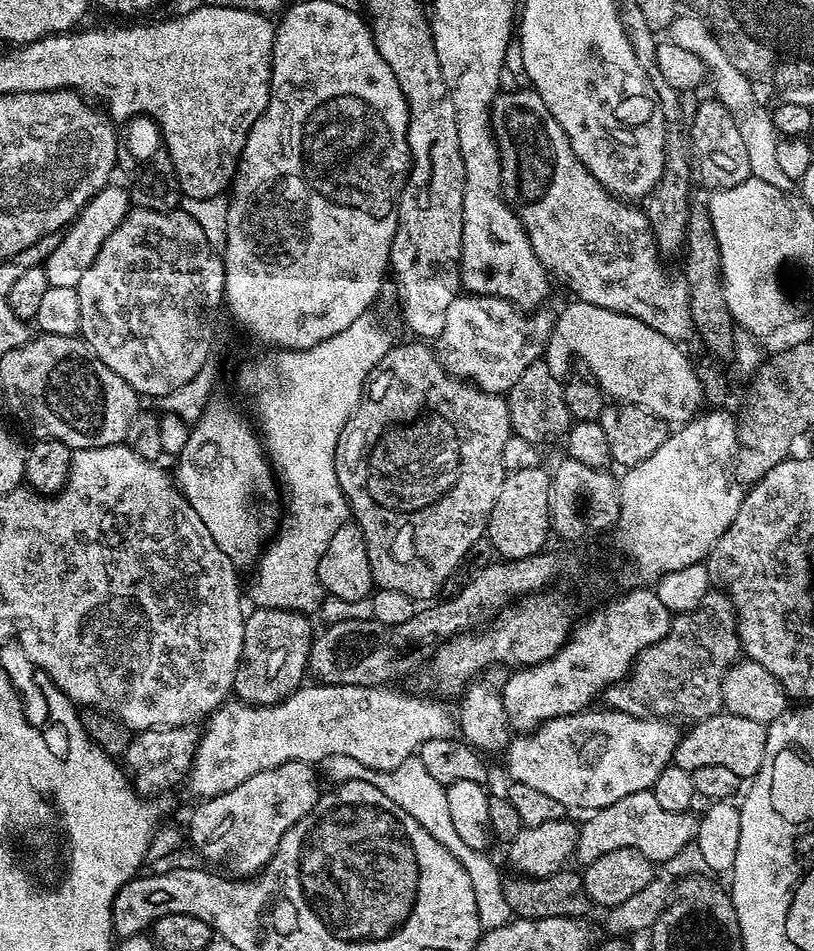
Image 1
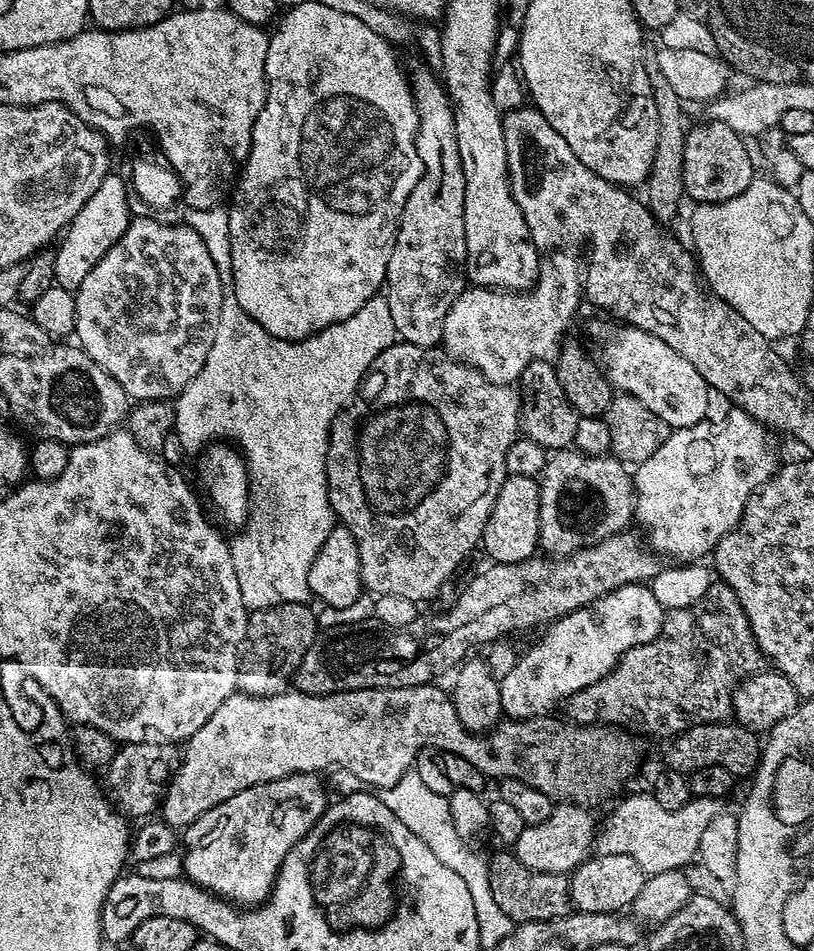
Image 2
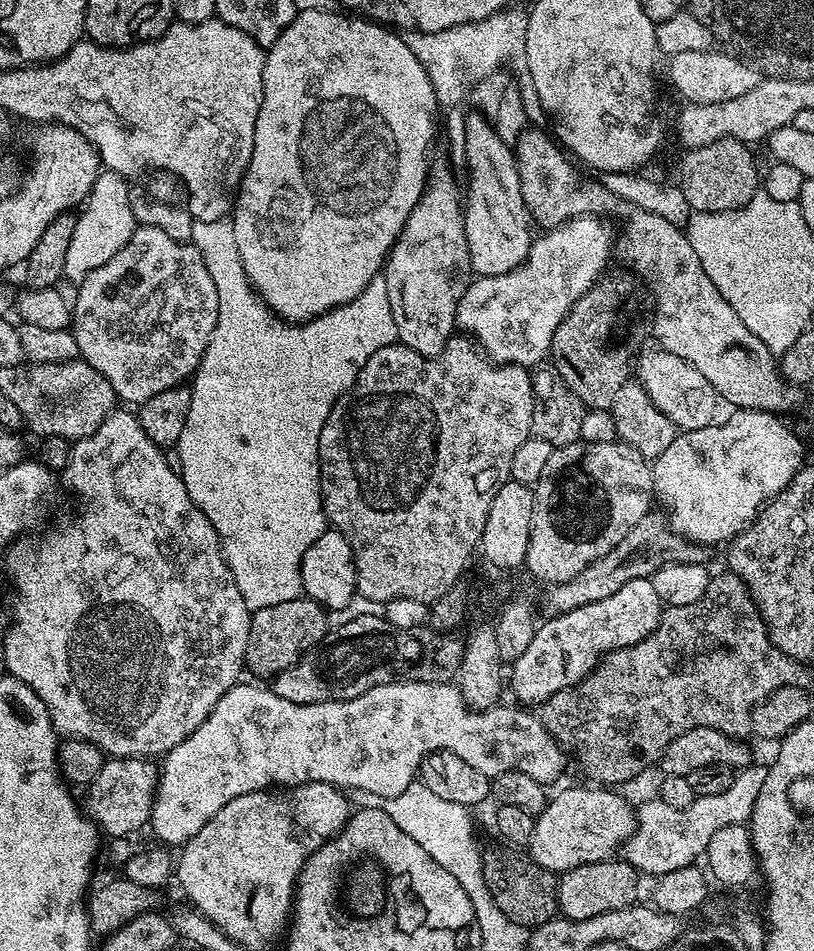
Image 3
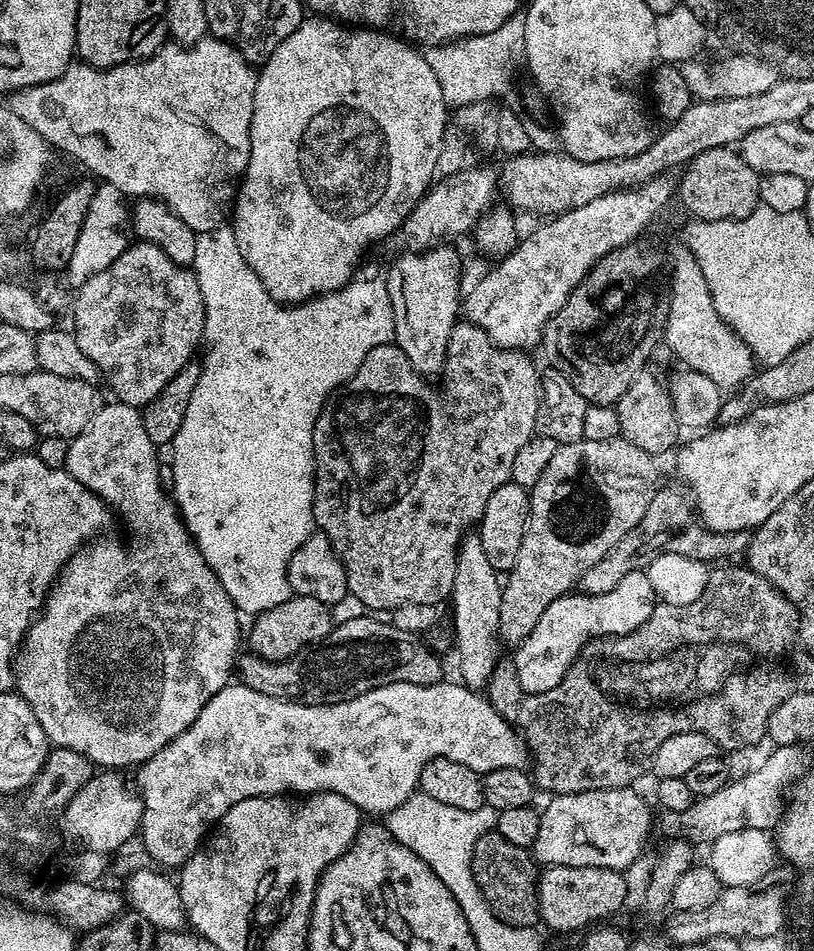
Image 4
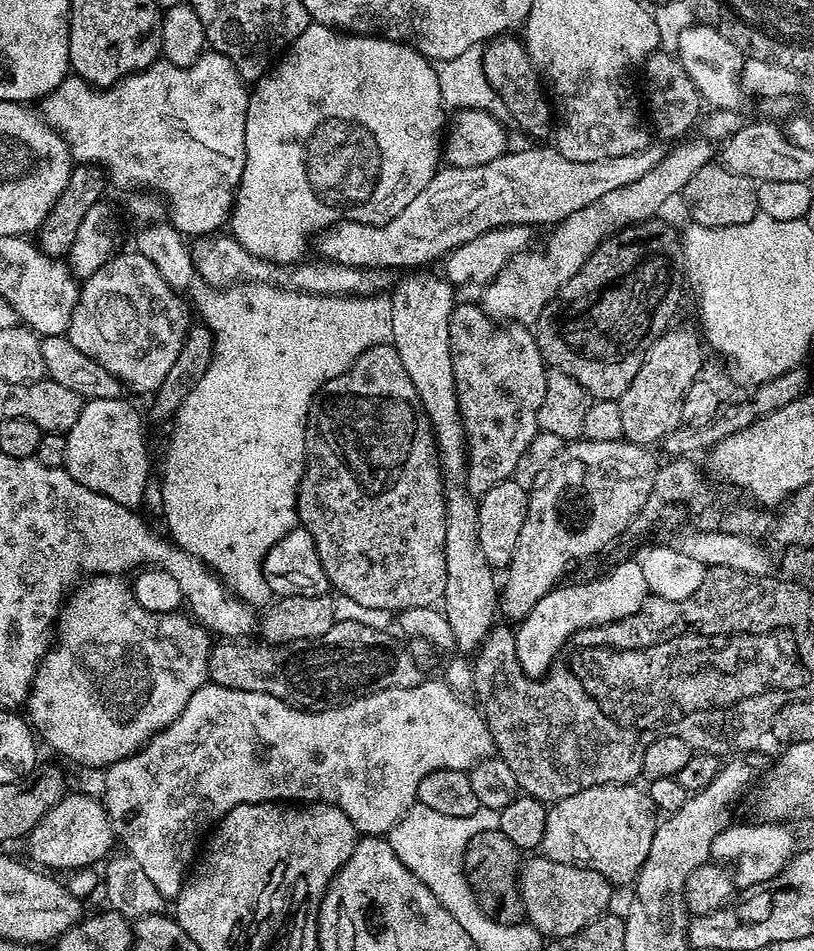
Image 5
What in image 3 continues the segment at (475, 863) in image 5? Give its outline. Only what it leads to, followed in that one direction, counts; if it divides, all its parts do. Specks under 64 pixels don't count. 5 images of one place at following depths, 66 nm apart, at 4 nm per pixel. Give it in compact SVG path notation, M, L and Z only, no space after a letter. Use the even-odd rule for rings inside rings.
M499 846L485 851L480 857L482 862L482 878L490 892L494 906L512 923L527 930L545 924L547 920L557 915L556 882L557 873L547 872L538 866L527 855L519 856L517 849L512 846Z

